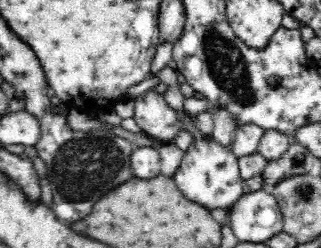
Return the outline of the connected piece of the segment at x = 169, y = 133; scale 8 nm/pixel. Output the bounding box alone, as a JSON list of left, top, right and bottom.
[132,88,183,144]

